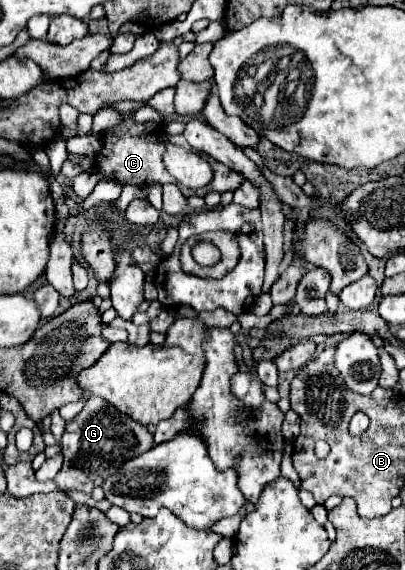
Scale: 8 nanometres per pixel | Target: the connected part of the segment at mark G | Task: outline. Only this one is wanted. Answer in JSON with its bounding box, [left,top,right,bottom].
[54,397,152,495]

